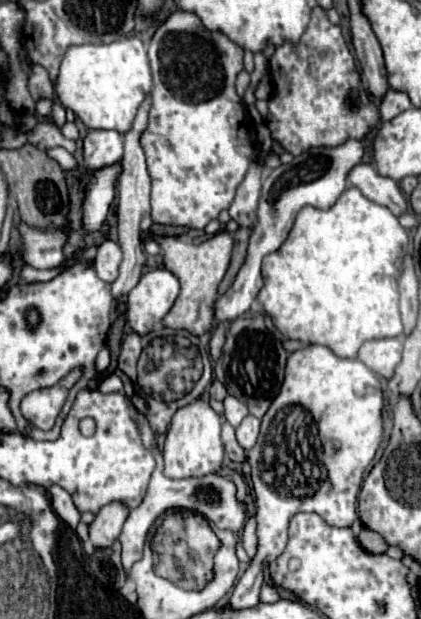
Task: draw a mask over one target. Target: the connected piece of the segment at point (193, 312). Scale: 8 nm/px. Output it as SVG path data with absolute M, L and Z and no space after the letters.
M150 230L142 234L142 240L152 238L160 244L164 252L164 266L170 268L180 280L180 294L174 302L174 308L164 316L162 324L166 328L178 328L188 330L194 336L202 336L214 328L214 302L218 298L218 284L222 282L232 254L232 236L226 232L218 232L216 236L208 238L202 244L192 244L186 238L180 236L156 236Z

